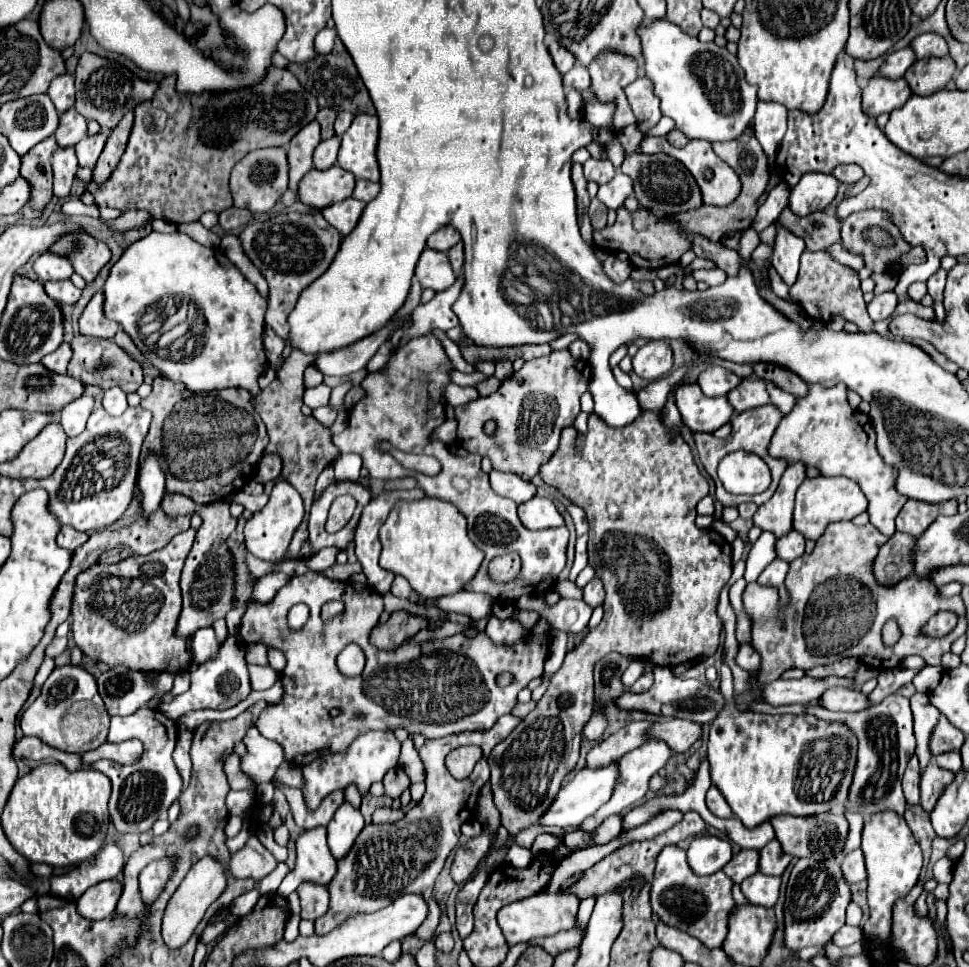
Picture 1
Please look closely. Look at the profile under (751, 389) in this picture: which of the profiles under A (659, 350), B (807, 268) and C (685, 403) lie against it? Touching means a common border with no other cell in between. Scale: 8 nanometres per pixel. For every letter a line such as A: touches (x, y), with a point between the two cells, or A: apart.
A: apart
B: apart
C: touches (730, 404)

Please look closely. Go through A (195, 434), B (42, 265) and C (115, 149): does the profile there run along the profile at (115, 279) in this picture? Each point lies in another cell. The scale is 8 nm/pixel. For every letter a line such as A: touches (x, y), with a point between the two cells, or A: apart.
A: touches (203, 392)
B: apart
C: apart

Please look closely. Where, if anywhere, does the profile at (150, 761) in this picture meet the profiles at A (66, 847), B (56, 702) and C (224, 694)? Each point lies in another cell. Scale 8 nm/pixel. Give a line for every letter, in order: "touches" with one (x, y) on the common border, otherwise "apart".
A: touches (100, 772)
B: touches (108, 729)
C: touches (165, 714)

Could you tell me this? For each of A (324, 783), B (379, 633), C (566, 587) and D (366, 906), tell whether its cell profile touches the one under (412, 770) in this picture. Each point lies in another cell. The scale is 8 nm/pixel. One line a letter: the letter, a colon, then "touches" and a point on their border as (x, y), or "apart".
A: touches (399, 754)
B: apart
C: apart
D: touches (423, 765)

